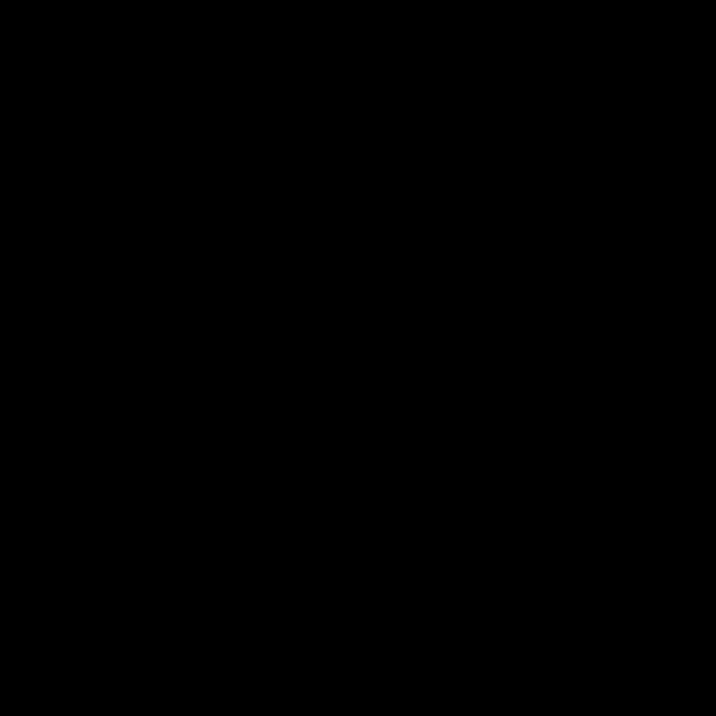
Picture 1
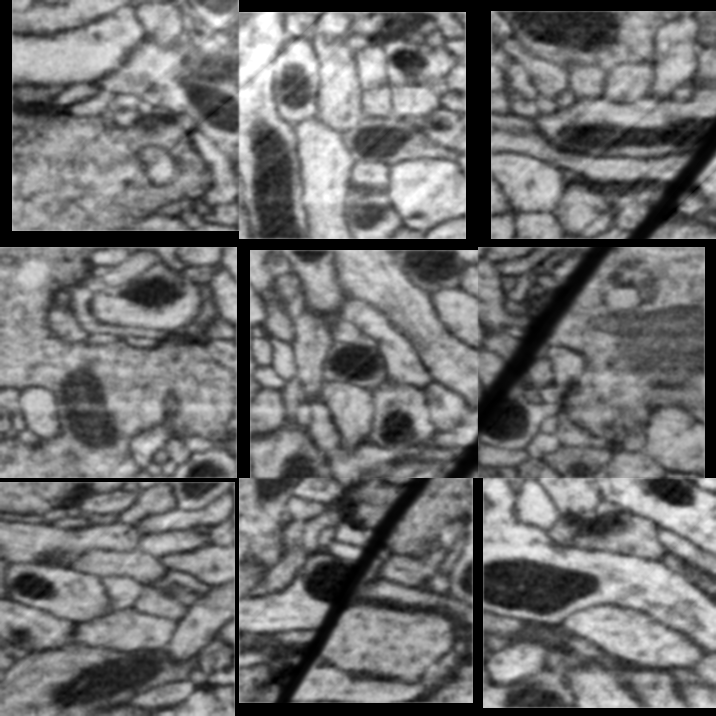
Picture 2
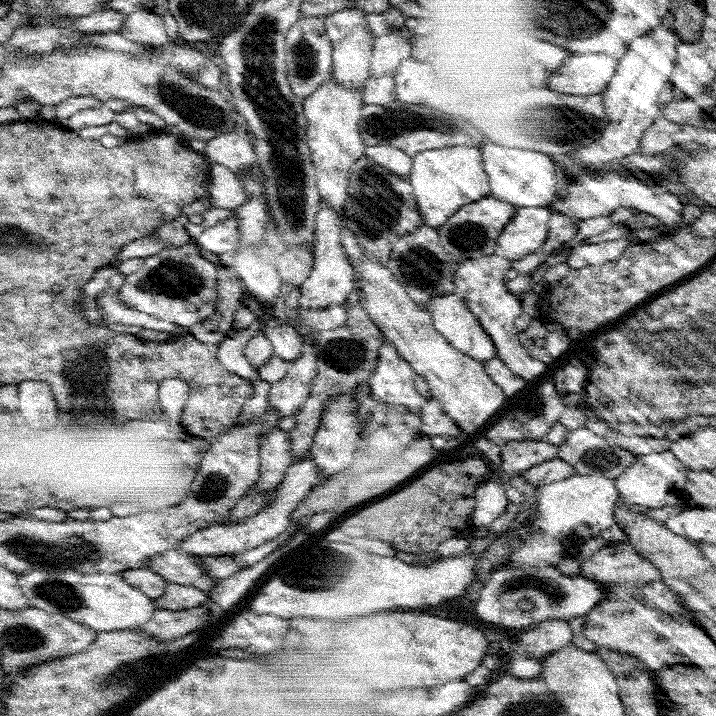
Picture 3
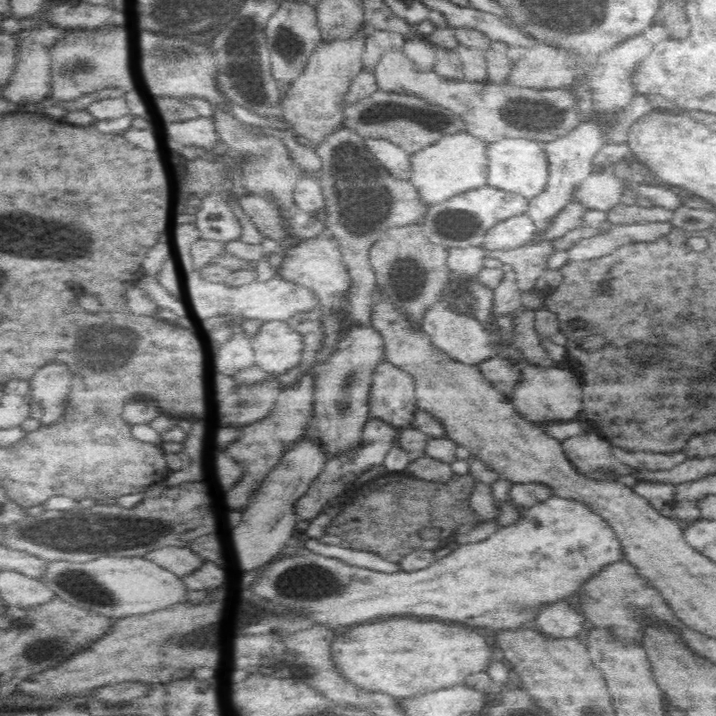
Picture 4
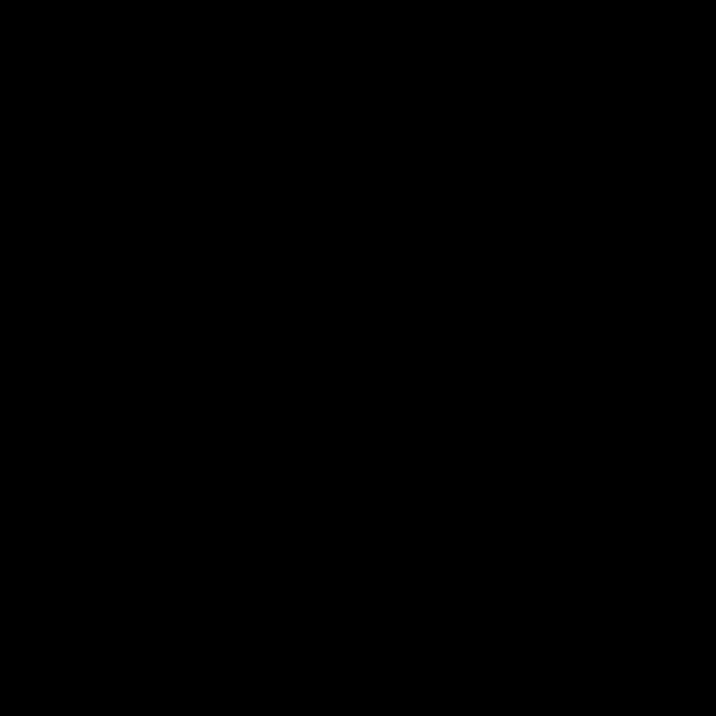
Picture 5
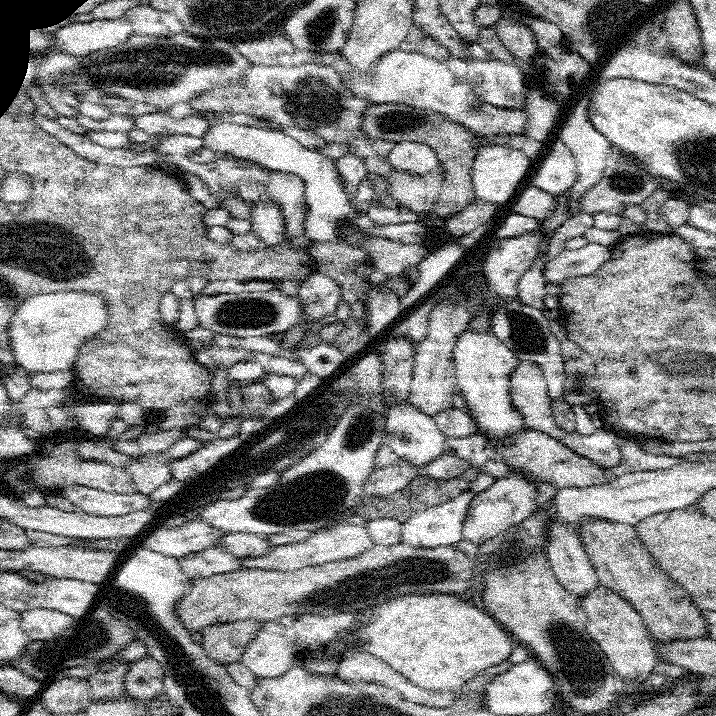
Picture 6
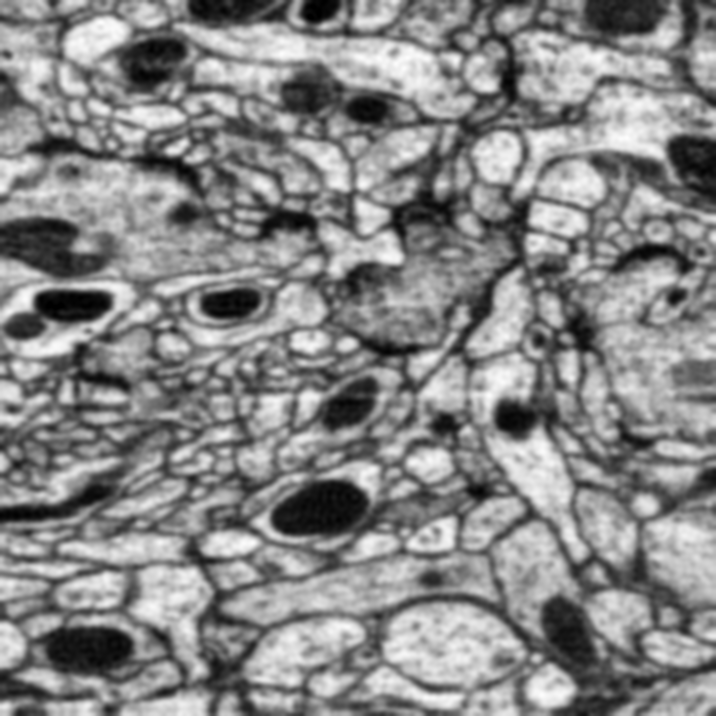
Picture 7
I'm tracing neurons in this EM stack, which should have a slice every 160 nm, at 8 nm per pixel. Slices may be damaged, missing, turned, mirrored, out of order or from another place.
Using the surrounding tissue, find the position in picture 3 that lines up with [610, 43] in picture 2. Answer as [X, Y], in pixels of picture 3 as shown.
[589, 31]

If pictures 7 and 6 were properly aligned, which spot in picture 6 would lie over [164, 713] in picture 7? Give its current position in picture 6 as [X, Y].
[153, 703]

